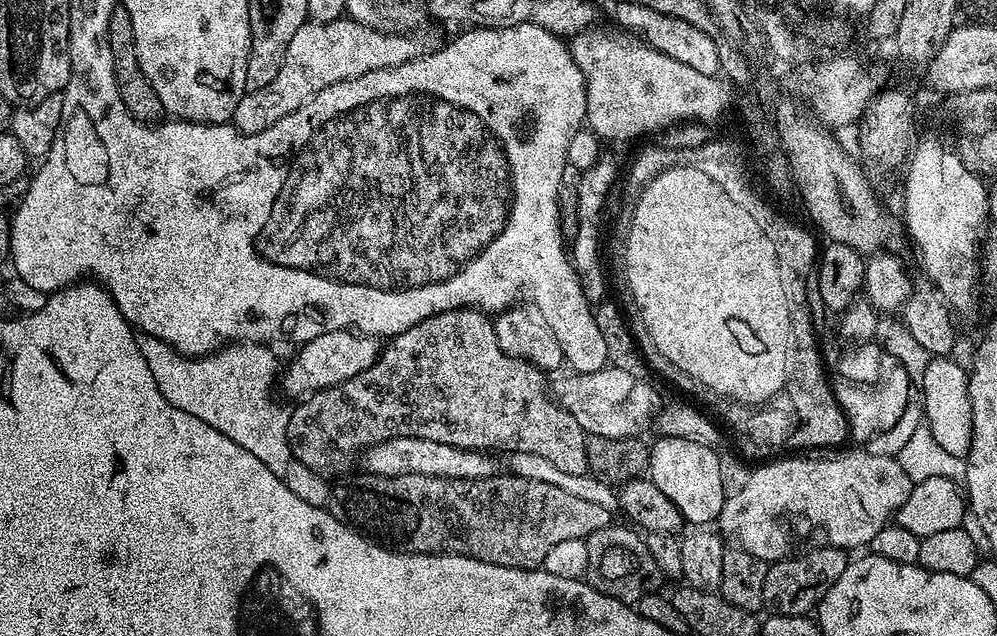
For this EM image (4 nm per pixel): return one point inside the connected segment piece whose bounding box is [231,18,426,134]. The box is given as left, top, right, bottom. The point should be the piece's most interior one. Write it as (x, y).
(319, 55)

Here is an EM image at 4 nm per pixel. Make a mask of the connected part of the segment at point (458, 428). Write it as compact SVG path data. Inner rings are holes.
M479 308L446 310L410 326L410 330L391 337L383 345L381 354L374 362L374 366L362 370L362 374L358 374L338 386L321 388L319 392L301 399L297 404L300 405L296 409L293 407L288 417L288 441L290 442L292 459L302 462L302 466L310 466L310 470L314 470L325 478L336 478L347 473L351 469L348 467L351 466L352 459L355 456L357 459L364 449L374 446L378 442L386 442L390 438L430 438L430 442L446 442L446 446L491 450L493 453L526 452L528 454L539 454L541 458L554 462L554 466L561 468L565 474L589 474L588 459L586 458L586 434L582 430L582 426L578 426L576 419L561 404L556 403L550 395L545 373L535 368L530 362L508 356L500 349L496 337L495 323Z

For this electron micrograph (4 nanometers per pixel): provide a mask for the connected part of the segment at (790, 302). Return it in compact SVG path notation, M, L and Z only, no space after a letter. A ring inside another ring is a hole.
M664 164L664 168L656 168L656 176L648 176L648 180L644 180L644 184L632 184L631 176L626 174L621 190L623 190L622 204L612 232L608 256L611 267L612 264L614 266L620 294L620 296L618 295L619 303L629 322L629 327L632 329L637 347L643 353L649 367L655 373L657 371L662 376L680 379L686 387L691 387L701 400L714 410L717 416L715 419L726 430L728 428L735 446L742 455L764 460L779 455L780 448L804 450L804 416L800 416L800 404L796 404L796 400L792 400L792 368L796 368L796 360L788 360L788 348L792 348L792 316L796 316L796 296L809 296L804 300L804 312L812 308L812 300L810 288L784 288L784 264L780 264L780 248L776 248L776 240L772 240L772 228L764 228L764 224L760 224L760 220L756 220L756 212L752 212L752 208L748 208L748 204L740 204L740 200L736 200L736 196L732 196L732 192L728 192L728 188L724 188L724 184L720 184L720 180L716 180L716 176L712 176L712 172L708 172L708 168L696 168L696 164ZM668 172L700 172L700 176L708 176L708 180L712 180L712 184L716 184L716 188L720 188L720 192L724 192L724 196L728 196L728 200L732 200L732 204L736 204L736 208L740 208L740 212L744 212L744 216L748 216L748 220L752 220L752 224L756 224L756 228L760 228L760 236L764 236L764 240L768 240L768 248L772 248L772 260L776 260L776 276L780 276L780 292L784 292L784 312L788 312L788 332L784 344L784 380L780 380L780 389L776 392L768 392L768 396L764 396L764 400L743 400L741 396L732 396L732 392L720 392L716 389L716 384L704 384L704 380L700 380L700 376L692 376L692 372L688 372L688 368L680 368L680 364L676 364L676 360L669 358L668 352L660 349L660 344L656 344L656 336L652 336L652 328L648 328L648 320L644 320L644 304L636 301L636 288L632 288L632 276L628 276L628 243L632 240L632 228L636 228L636 211L639 210L640 204L644 204L644 196L648 192L648 188L652 188L652 184L656 184L656 180L660 180L660 176L668 176Z

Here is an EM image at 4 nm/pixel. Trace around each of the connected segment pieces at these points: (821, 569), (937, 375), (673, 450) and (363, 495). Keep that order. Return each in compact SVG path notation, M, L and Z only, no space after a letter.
M823 546L816 548L813 552L804 552L801 556L789 555L782 560L773 560L768 564L766 570L766 582L762 589L764 608L773 616L806 616L809 615L819 605L820 599L838 582L838 577L842 575L842 570L846 570L850 559L849 553L842 548Z
M950 356L931 357L920 385L922 414L931 436L952 457L965 459L973 438L973 406L969 396L969 373Z
M660 436L657 444L651 445L648 453L648 470L647 475L654 482L654 486L658 486L658 490L662 490L662 494L666 494L666 498L670 498L670 502L674 502L674 506L678 506L681 517L685 521L688 520L692 526L708 526L708 524L717 519L722 510L726 499L726 491L724 492L724 472L720 469L720 452L710 446L702 446L702 442L690 442L686 438L678 438L677 436Z
M422 474L352 475L341 475L332 484L332 497L326 505L332 516L385 548L418 556L465 556L494 566L536 570L557 542L566 542L569 538L587 540L594 530L602 530L614 520L606 506L585 502L559 486L550 486L550 482L534 482L511 474L497 474L481 480L444 480L440 476Z

